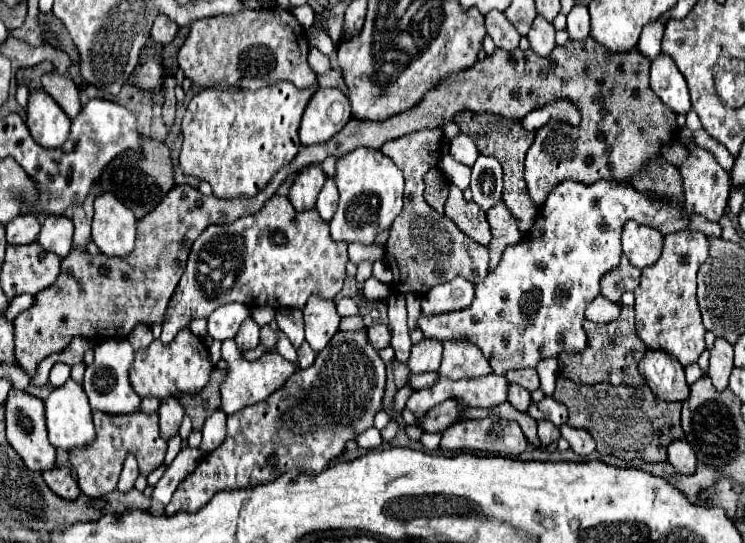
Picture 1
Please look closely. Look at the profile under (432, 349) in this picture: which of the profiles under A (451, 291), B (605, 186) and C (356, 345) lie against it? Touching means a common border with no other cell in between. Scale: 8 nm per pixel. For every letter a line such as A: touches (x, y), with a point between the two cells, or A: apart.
A: apart
B: touches (434, 339)
C: apart

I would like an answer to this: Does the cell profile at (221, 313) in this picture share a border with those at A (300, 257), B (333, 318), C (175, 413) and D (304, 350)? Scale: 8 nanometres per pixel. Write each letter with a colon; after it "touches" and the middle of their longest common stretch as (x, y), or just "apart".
A: touches (230, 302)
B: apart
C: apart
D: apart

